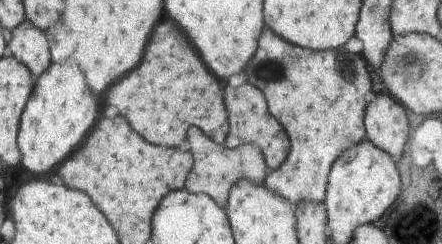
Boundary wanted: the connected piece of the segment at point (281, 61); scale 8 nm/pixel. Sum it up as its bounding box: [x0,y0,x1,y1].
[243,28,378,208]

